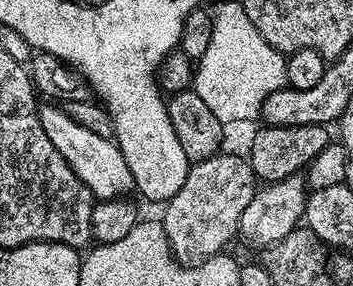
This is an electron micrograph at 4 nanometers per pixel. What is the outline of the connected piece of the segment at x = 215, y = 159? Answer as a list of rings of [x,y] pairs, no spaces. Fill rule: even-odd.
[[[217,153],[193,162],[178,194],[165,202],[160,220],[171,245],[173,257],[184,265],[199,265],[217,253],[239,232],[242,212],[256,193],[256,176],[251,164],[238,155]]]

